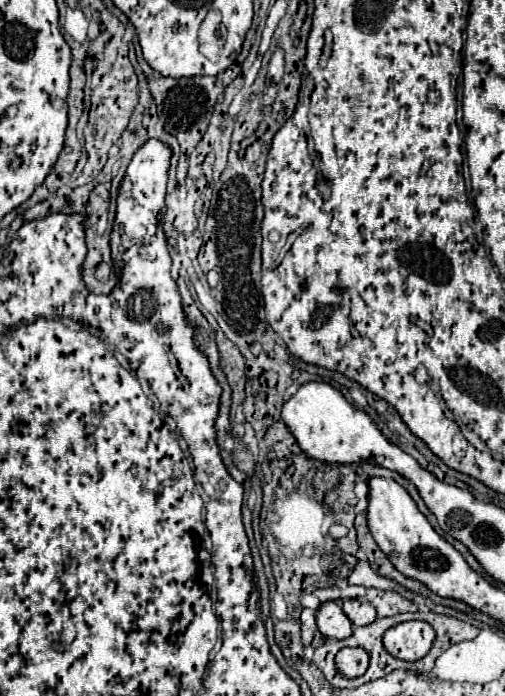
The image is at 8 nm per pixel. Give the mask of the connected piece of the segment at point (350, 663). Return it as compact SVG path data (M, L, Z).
M344 647L336 653L336 667L338 673L346 679L354 679L366 673L370 657L366 655L366 651L362 651L362 647Z

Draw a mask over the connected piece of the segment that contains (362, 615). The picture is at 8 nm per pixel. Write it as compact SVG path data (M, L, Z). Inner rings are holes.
M346 599L342 605L344 613L356 627L370 625L376 619L376 609L368 601L358 601L358 599Z

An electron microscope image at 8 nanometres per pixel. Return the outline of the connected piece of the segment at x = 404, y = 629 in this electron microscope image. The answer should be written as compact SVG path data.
M408 621L390 627L384 637L384 649L402 661L418 661L428 655L434 641L434 629L422 621Z

